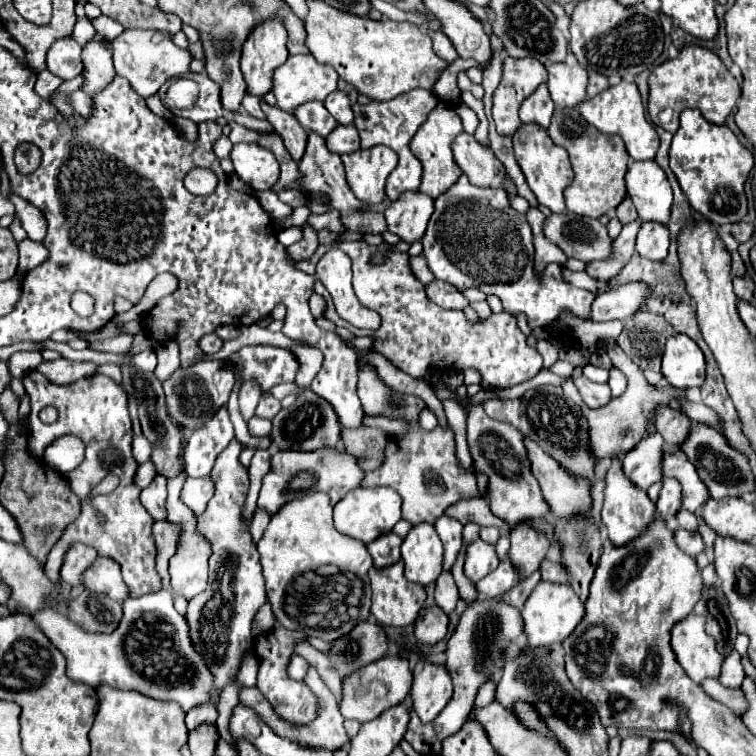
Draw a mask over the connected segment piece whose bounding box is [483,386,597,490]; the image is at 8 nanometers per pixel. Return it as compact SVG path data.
M539 386L535 390L525 392L517 400L487 400L483 408L489 418L513 424L523 436L535 440L551 458L555 458L561 468L565 468L573 476L587 478L591 490L595 488L597 460L591 452L587 418L583 416L581 408L563 394L561 386Z

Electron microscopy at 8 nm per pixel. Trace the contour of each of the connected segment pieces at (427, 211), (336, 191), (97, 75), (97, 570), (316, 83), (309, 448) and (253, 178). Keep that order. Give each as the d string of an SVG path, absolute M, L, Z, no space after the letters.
M405 192L385 210L389 232L401 236L405 242L421 240L427 222L433 214L433 198L421 192Z
M309 132L309 138L307 138L307 150L299 162L299 170L303 172L303 186L313 192L313 194L323 194L329 198L333 210L341 212L341 214L351 214L351 210L367 210L369 206L361 200L357 200L357 196L351 192L347 180L345 180L345 172L343 172L343 164L341 164L341 158L339 154L333 154L327 144L325 144L325 138L321 138L319 134L313 134Z
M95 34L93 40L83 46L81 58L83 58L83 78L85 78L81 90L93 96L101 88L105 88L105 84L111 82L115 76L111 50L105 48L105 38L101 34Z
M97 556L95 562L83 574L83 588L93 590L95 594L105 594L117 602L129 596L129 590L121 578L117 562L105 556Z
M311 54L289 56L279 70L273 72L273 94L277 106L293 112L297 106L323 100L337 90L337 72L327 64L319 64Z
M303 390L297 396L297 402L289 408L283 408L273 420L271 420L271 440L279 450L297 450L297 452L313 452L323 446L335 446L339 440L341 426L337 422L337 416L329 402L313 394L311 390Z
M239 142L231 148L235 174L253 190L271 190L279 180L279 162L271 150L255 142Z

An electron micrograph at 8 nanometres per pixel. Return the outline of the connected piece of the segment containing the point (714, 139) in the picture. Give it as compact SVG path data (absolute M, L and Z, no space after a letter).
M683 110L681 126L675 132L671 148L669 148L669 166L671 166L673 174L677 176L677 182L679 182L681 190L685 192L693 212L707 218L713 226L735 224L735 222L743 220L743 216L747 214L747 198L745 198L743 184L745 184L753 164L755 164L753 154L737 140L737 136L725 124L717 126L717 124L707 122L699 110Z

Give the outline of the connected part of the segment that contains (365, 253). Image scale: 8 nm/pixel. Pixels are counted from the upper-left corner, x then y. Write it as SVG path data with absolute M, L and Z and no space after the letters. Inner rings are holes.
M339 242L341 248L353 262L353 290L359 302L379 314L385 314L383 324L377 332L359 330L339 318L333 308L331 294L321 282L315 282L315 292L325 298L325 318L335 322L337 326L347 328L355 336L371 336L373 350L383 354L393 366L407 372L413 378L423 378L427 370L467 370L473 368L481 372L481 388L511 388L539 374L543 360L535 348L527 346L525 334L519 330L515 316L501 312L491 314L489 318L479 318L477 322L469 322L463 312L437 308L425 294L425 286L413 276L409 266L409 254L391 252L387 262L381 266L371 266L369 258L379 250L377 246L369 246L367 242Z

